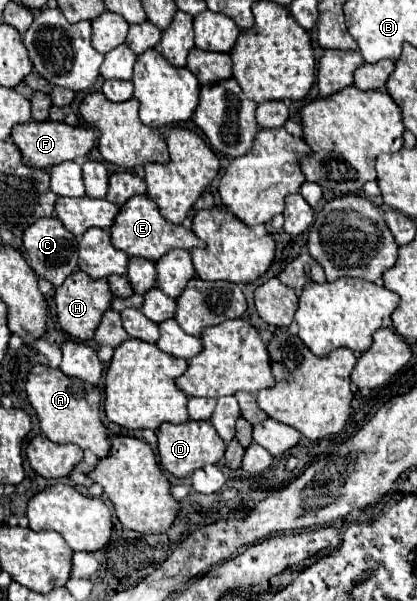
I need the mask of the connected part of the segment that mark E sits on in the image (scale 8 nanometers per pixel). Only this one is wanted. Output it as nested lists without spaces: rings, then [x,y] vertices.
[[[135,195],[133,199],[129,199],[127,203],[123,203],[119,215],[115,217],[111,229],[111,243],[125,251],[127,255],[135,255],[135,257],[145,257],[151,261],[157,261],[161,255],[165,255],[169,249],[193,249],[193,247],[205,247],[205,243],[191,231],[185,229],[183,225],[175,225],[169,223],[161,217],[157,205],[147,197],[147,195]]]

